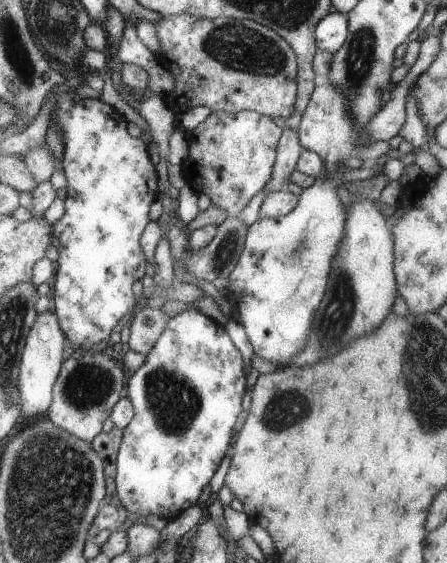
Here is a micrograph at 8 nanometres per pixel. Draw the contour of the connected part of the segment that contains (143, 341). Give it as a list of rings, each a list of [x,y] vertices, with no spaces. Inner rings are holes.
[[[145,307],[136,313],[131,320],[129,336],[130,350],[148,355],[164,335],[170,316],[162,308]]]

